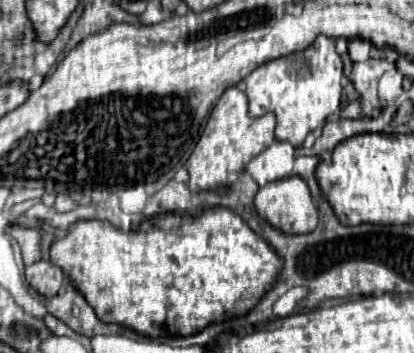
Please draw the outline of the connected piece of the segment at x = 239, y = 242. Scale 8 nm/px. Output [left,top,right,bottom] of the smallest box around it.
[50,207,284,337]

